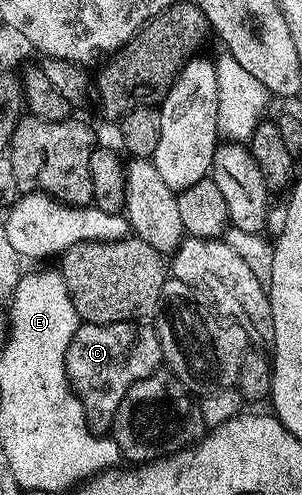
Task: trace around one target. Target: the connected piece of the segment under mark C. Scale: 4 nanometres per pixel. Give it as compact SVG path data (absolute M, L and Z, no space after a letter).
M136 320L115 324L79 323L68 346L66 376L82 404L88 427L99 434L109 433L116 410L120 410L120 402L124 402L124 394L128 394L136 382L155 375L163 364L157 331L149 323Z

